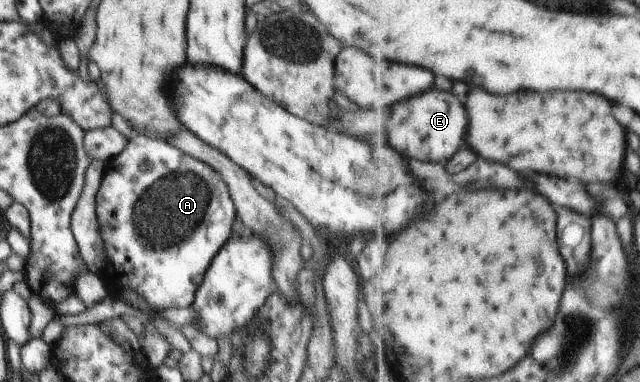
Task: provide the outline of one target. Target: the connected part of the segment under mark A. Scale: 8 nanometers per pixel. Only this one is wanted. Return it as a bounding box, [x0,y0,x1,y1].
[94,133,236,307]

